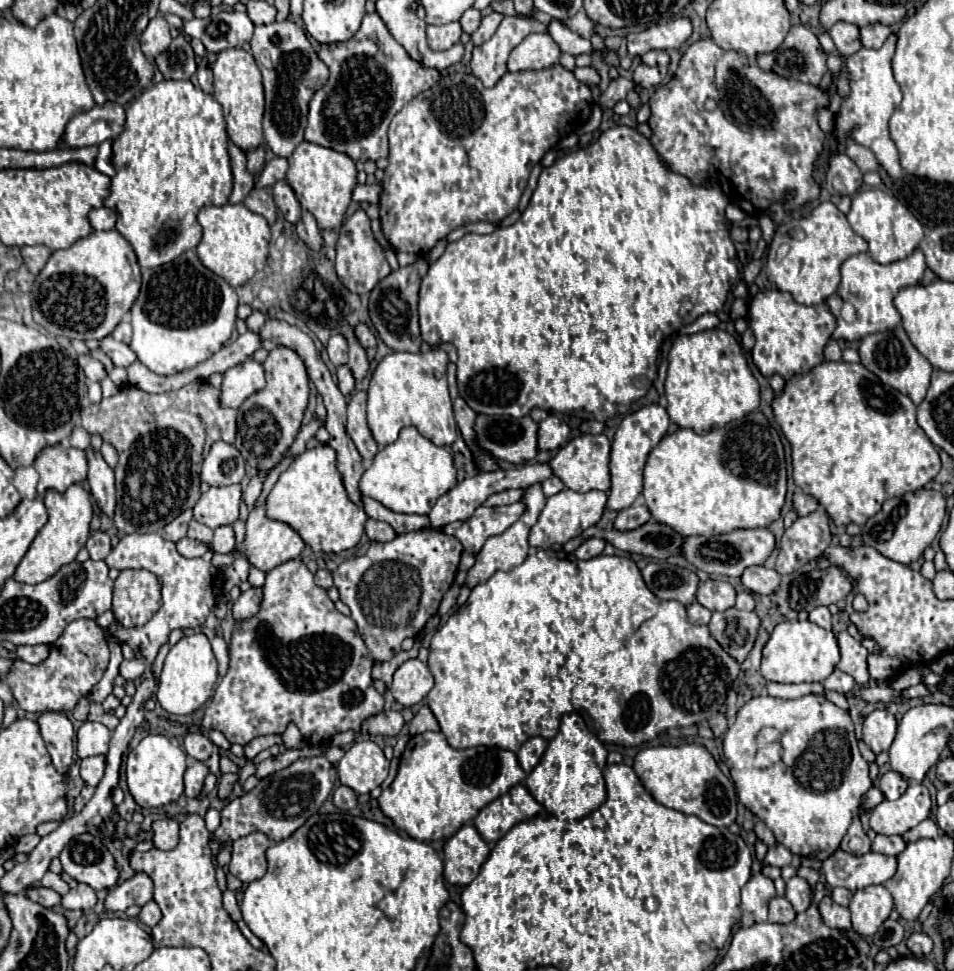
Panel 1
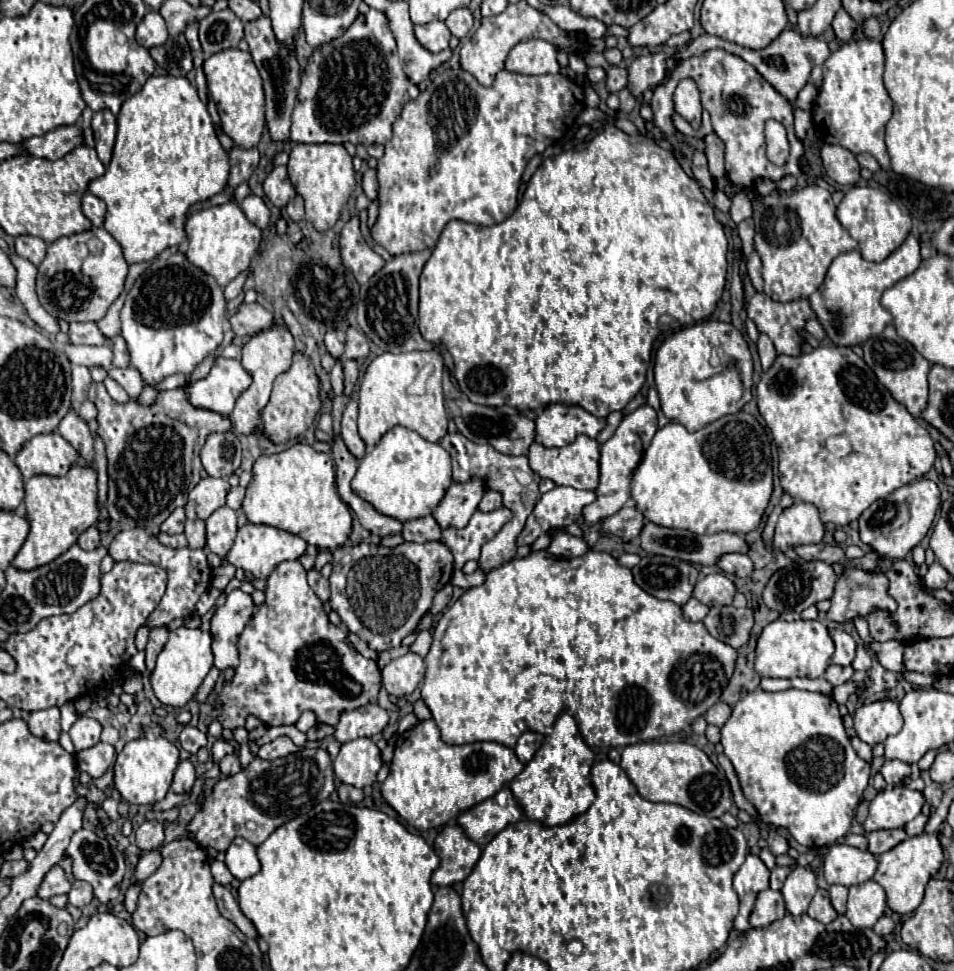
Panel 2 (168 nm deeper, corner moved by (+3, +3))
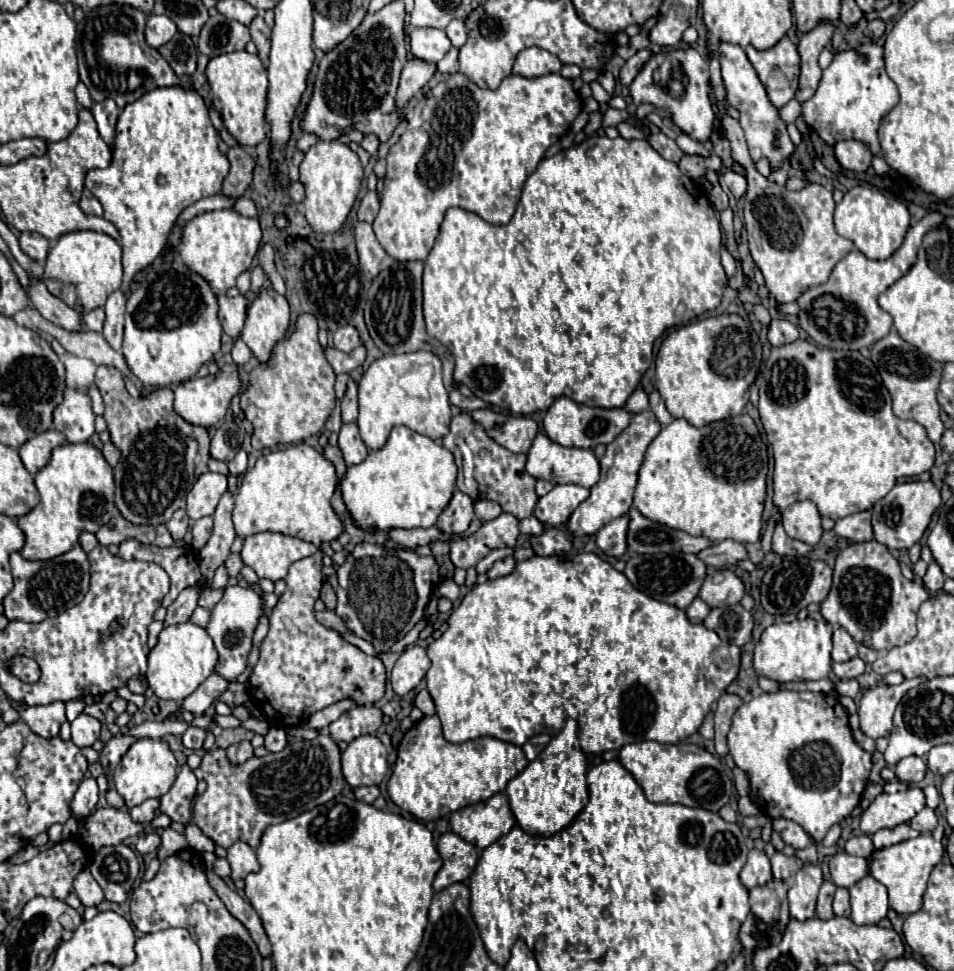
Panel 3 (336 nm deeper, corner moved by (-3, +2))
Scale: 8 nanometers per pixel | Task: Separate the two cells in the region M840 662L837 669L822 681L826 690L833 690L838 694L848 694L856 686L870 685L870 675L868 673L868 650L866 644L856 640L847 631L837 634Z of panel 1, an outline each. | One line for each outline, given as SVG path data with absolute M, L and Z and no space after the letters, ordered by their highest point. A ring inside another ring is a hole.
M847 631L839 632L837 639L841 654L837 669L850 674L858 687L870 685L867 663L868 646L856 640Z
M835 669L821 684L826 690L833 690L838 694L844 695L848 694L848 692L852 692L857 686L854 678L852 678L850 674L846 674L846 672L842 672L840 669Z

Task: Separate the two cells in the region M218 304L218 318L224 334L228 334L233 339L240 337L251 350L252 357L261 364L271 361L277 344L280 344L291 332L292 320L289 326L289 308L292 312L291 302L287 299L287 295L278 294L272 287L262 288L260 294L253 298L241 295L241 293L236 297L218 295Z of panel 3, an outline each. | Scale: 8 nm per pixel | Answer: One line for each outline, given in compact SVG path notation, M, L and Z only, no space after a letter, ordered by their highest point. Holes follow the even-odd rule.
M272 287L262 288L259 295L251 298L247 321L240 338L251 350L252 357L261 364L267 364L271 361L277 344L280 344L291 332L292 320L289 326L289 308L292 312L291 302L287 299L287 295L278 294Z
M241 293L236 297L218 295L218 318L224 334L228 334L233 339L240 337L247 321L250 301L249 296L241 295Z

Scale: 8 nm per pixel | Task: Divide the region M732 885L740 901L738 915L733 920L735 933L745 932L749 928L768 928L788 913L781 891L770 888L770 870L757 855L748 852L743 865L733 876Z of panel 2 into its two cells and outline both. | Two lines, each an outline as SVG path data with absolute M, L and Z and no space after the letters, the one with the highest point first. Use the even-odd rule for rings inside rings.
M748 852L743 865L732 879L733 888L740 901L737 917L733 920L735 933L749 930L749 914L759 891L770 888L770 870L757 855Z
M767 888L759 891L749 914L749 928L768 928L774 921L783 919L786 913L786 903L780 890Z

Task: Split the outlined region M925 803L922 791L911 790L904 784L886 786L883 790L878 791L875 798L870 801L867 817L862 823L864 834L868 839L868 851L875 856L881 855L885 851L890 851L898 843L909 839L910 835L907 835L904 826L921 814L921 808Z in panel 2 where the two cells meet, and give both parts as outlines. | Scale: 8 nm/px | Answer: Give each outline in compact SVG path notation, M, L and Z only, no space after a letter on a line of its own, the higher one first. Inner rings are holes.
M904 784L886 786L870 801L868 814L862 823L864 834L871 831L904 828L921 814L926 803L922 791L914 791Z
M895 828L871 831L866 836L868 839L868 851L877 856L885 853L885 851L890 851L898 843L909 839L910 835L907 835L904 828Z

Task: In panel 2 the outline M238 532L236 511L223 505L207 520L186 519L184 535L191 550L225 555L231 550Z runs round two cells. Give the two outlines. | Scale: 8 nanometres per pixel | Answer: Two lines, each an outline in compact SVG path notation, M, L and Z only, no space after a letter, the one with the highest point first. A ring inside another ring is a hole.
M223 505L205 520L205 552L225 555L231 550L238 532L236 511Z
M186 519L184 535L191 550L205 550L206 524L202 519Z

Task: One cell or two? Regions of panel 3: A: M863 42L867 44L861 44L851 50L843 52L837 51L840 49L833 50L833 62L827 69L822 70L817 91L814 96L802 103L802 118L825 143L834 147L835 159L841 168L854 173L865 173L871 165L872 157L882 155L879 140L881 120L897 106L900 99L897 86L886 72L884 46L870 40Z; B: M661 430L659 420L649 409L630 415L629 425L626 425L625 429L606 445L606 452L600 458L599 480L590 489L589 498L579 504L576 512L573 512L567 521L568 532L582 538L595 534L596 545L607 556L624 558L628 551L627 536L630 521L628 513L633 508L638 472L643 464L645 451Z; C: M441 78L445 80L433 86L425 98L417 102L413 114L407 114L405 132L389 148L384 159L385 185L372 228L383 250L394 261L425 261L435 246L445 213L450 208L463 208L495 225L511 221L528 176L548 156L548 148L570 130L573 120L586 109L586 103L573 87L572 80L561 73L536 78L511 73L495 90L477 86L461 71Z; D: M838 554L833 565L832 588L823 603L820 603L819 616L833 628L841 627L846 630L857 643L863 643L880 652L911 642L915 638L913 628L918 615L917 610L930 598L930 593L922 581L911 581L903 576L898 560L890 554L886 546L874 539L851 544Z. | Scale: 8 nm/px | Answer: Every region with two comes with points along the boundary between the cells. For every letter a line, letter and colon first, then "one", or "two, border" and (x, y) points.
A: two, border (834, 146), (842, 139), (856, 139), (864, 145), (872, 156)
B: two, border (627, 515), (624, 514), (611, 519), (596, 534)
C: one
D: one

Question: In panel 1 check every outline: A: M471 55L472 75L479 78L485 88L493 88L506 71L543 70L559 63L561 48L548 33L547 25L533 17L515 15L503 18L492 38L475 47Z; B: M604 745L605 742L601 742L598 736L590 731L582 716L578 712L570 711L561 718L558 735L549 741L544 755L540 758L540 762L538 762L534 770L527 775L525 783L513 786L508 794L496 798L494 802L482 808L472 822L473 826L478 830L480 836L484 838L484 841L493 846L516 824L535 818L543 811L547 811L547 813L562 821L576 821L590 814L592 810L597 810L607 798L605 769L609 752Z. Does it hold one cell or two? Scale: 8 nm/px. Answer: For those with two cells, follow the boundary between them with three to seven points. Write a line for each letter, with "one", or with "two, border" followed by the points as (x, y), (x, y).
A: two, border (547, 31), (529, 33), (509, 53), (506, 60), (507, 70)
B: two, border (525, 783), (531, 795), (545, 810)

